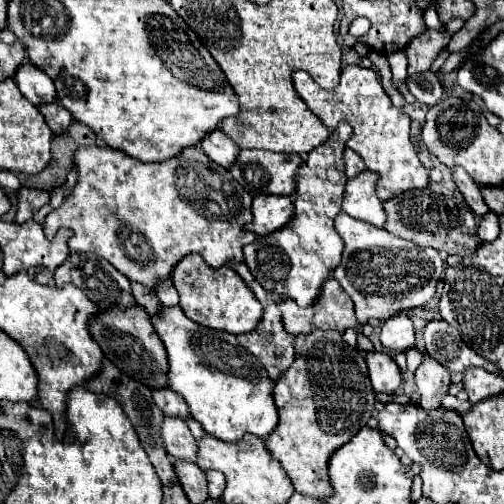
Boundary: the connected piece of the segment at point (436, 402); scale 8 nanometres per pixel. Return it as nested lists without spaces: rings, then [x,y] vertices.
[[[427,357],[415,371],[415,383],[421,395],[419,405],[423,411],[433,411],[443,407],[441,399],[449,393],[449,385],[451,385],[449,371],[443,365]]]

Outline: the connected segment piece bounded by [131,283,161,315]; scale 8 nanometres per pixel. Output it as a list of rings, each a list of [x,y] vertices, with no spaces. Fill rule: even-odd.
[[[131,283],[131,285],[133,285],[133,295],[135,295],[137,305],[145,307],[149,315],[157,315],[159,307],[161,307],[161,301],[155,295],[155,291],[151,291],[151,289],[147,289],[145,285],[139,285],[139,283]]]

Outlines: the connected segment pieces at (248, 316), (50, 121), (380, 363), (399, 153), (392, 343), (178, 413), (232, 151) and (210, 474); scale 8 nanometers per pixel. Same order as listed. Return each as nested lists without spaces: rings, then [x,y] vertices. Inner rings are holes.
[[[191,255],[175,267],[171,279],[175,289],[179,291],[179,299],[181,299],[179,307],[191,321],[203,327],[239,335],[255,329],[263,317],[263,305],[255,299],[251,289],[231,267],[223,267],[215,271],[203,259]]]
[[[55,103],[55,105],[39,105],[39,111],[41,111],[41,115],[45,117],[49,129],[51,129],[55,135],[67,133],[69,125],[73,123],[71,113],[69,113],[63,105],[59,105],[59,103]]]
[[[369,351],[365,361],[369,367],[369,379],[373,391],[393,395],[401,385],[401,373],[395,361],[389,355],[379,351]]]
[[[359,65],[345,67],[341,73],[341,83],[333,91],[319,89],[307,103],[311,105],[311,113],[315,113],[323,125],[333,129],[339,121],[347,121],[353,127],[353,137],[347,141],[347,147],[363,157],[367,169],[379,173],[381,179],[377,183],[377,195],[381,201],[389,201],[391,197],[397,197],[409,189],[423,189],[431,183],[429,171],[419,161],[409,137],[409,115],[391,103],[373,69],[369,71]]]
[[[405,313],[387,319],[381,327],[379,337],[381,337],[383,347],[387,347],[391,351],[397,351],[397,353],[407,353],[409,349],[417,347],[413,321]]]
[[[171,389],[155,391],[155,393],[153,393],[153,399],[155,399],[155,403],[161,407],[161,411],[163,411],[167,417],[181,417],[181,419],[187,419],[187,417],[189,417],[189,407],[187,407],[187,403],[185,403],[183,397],[179,397],[175,391],[171,391]]]
[[[215,129],[215,133],[209,133],[207,137],[203,137],[201,149],[205,151],[205,155],[211,161],[215,161],[217,165],[221,165],[225,169],[229,169],[235,163],[237,155],[241,151],[221,129]]]
[[[205,471],[207,475],[207,483],[209,483],[209,497],[221,497],[223,489],[225,489],[225,475],[221,471]]]

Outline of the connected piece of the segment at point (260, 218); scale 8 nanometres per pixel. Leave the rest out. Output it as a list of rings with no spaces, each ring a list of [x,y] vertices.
[[[255,197],[253,199],[253,229],[257,235],[269,235],[289,225],[295,217],[291,197]]]

